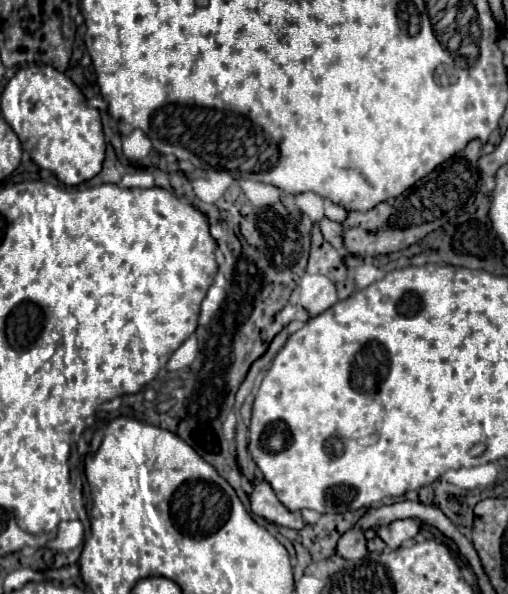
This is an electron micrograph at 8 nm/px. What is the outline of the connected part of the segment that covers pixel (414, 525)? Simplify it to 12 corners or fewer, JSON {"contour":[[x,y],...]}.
{"contour":[[414,518],[376,528],[378,536],[398,548],[420,530]]}

